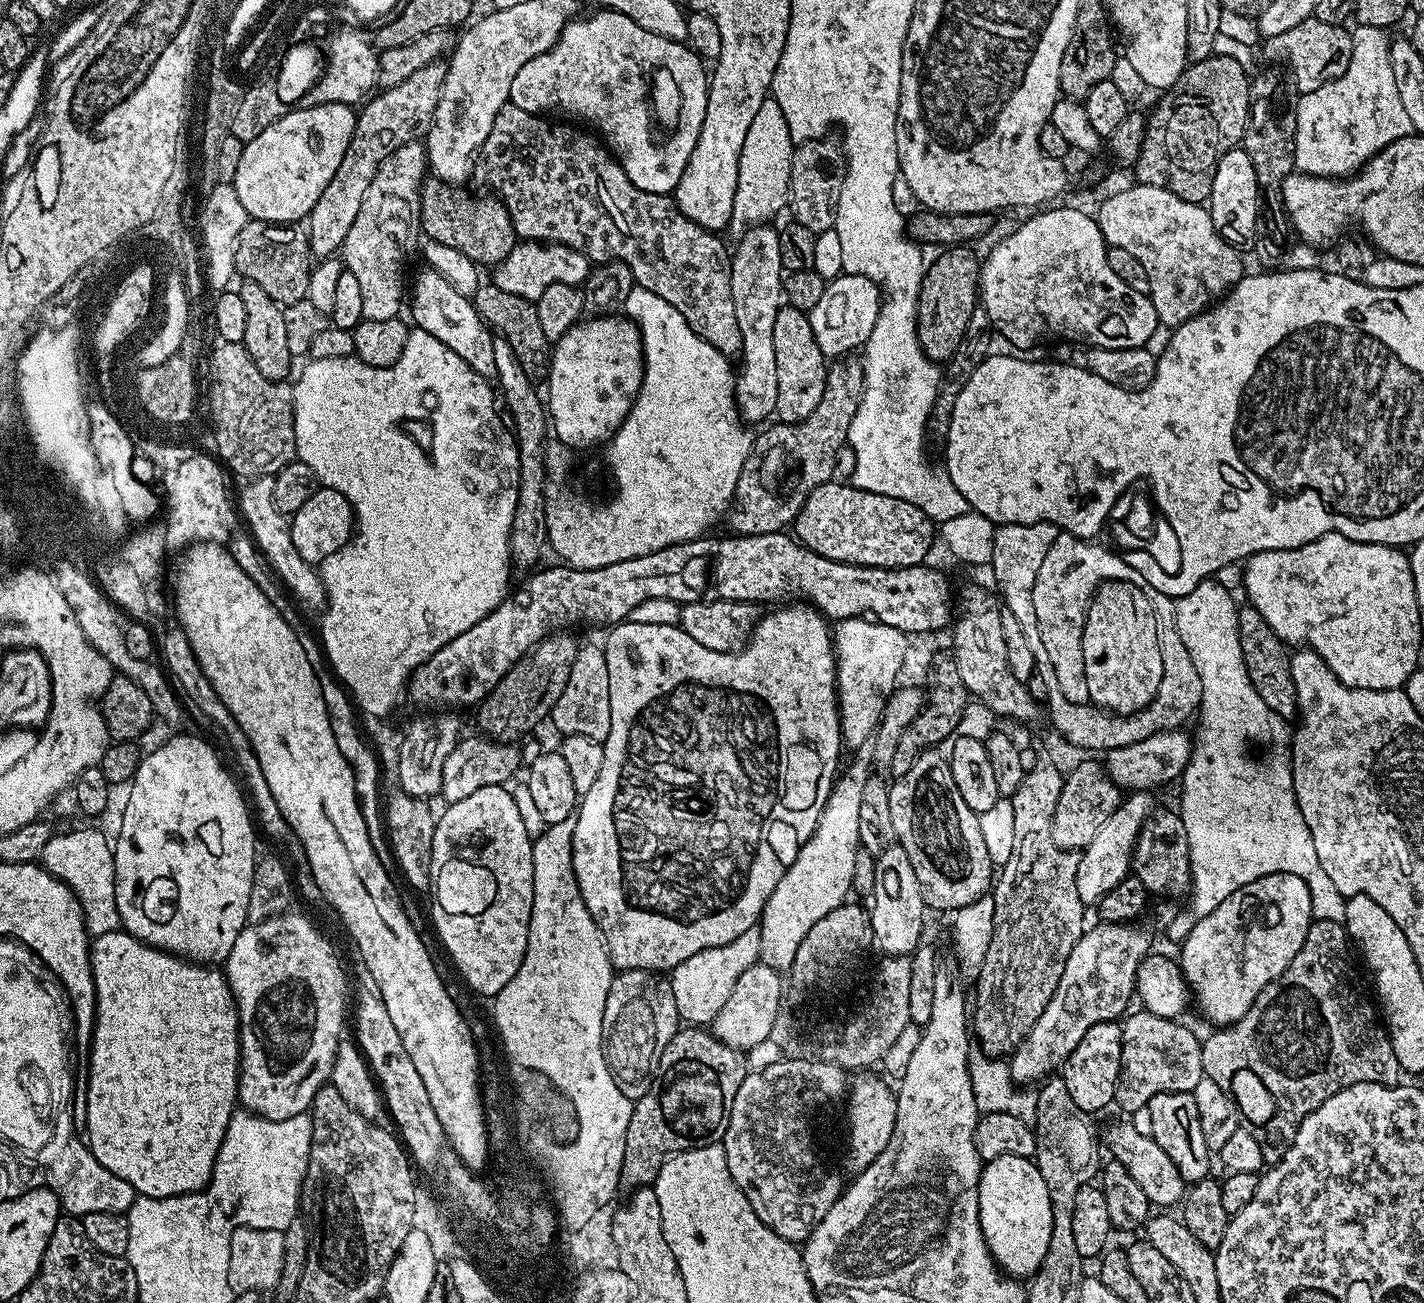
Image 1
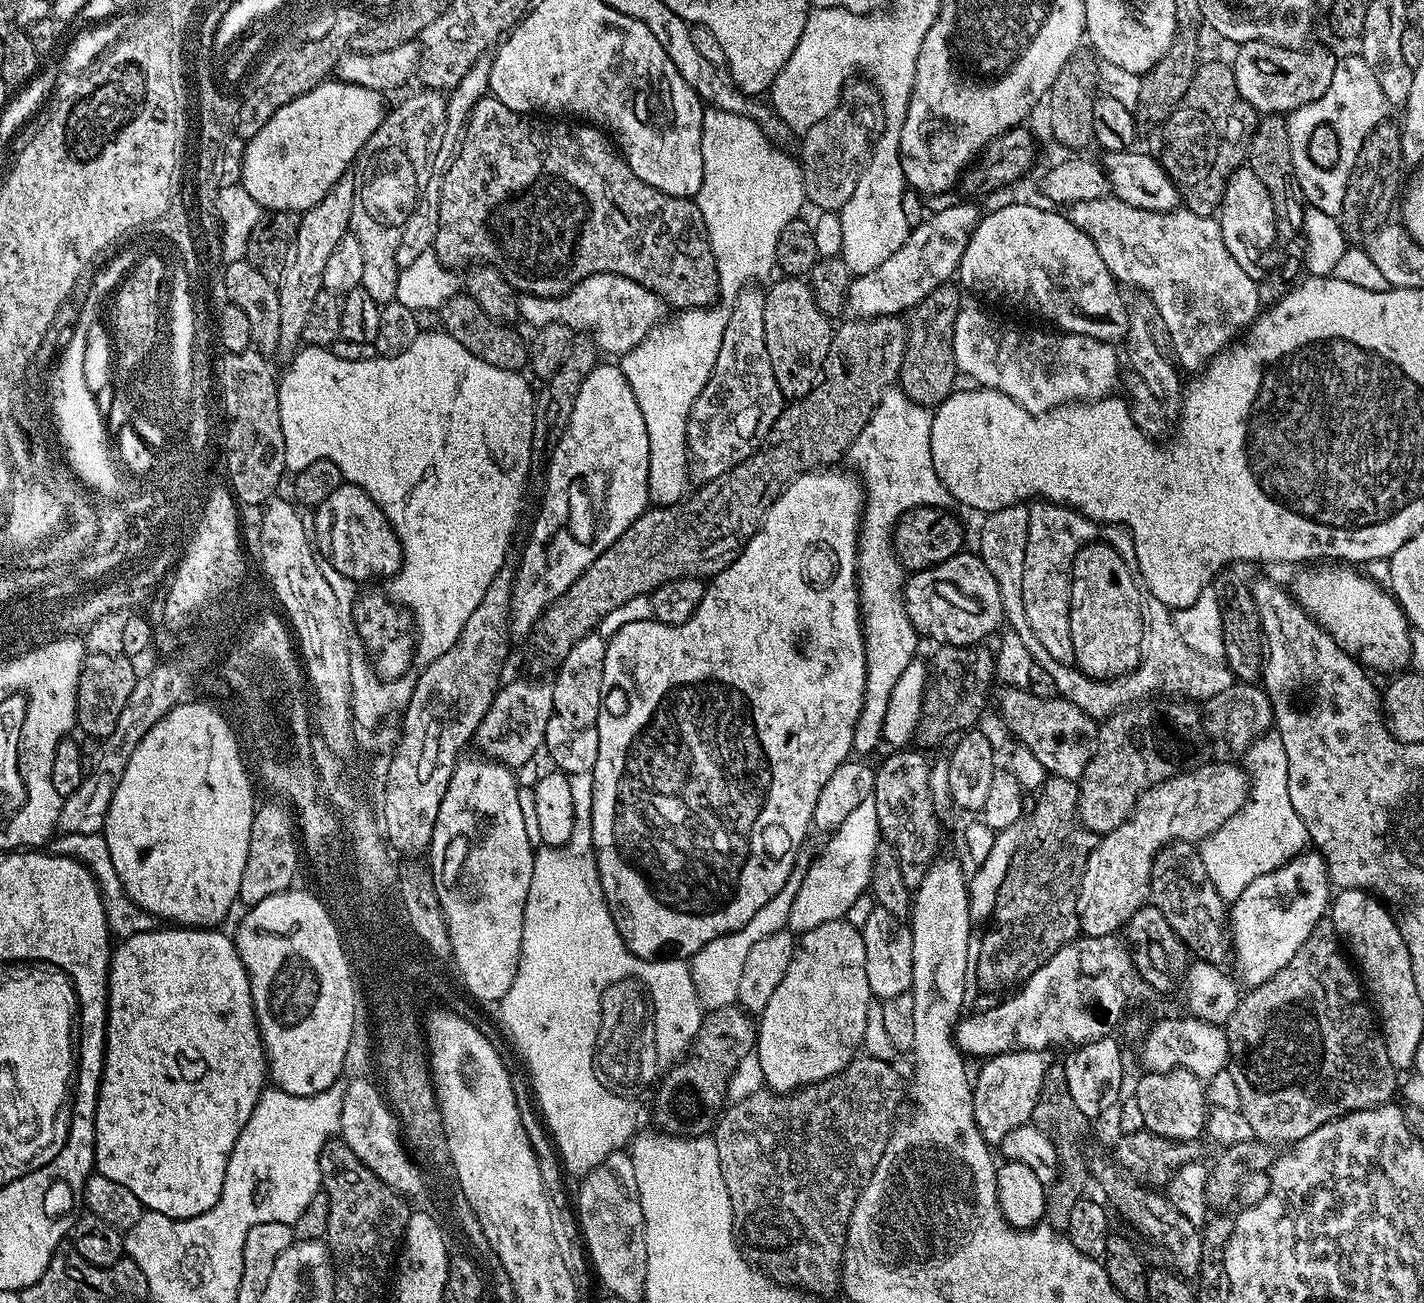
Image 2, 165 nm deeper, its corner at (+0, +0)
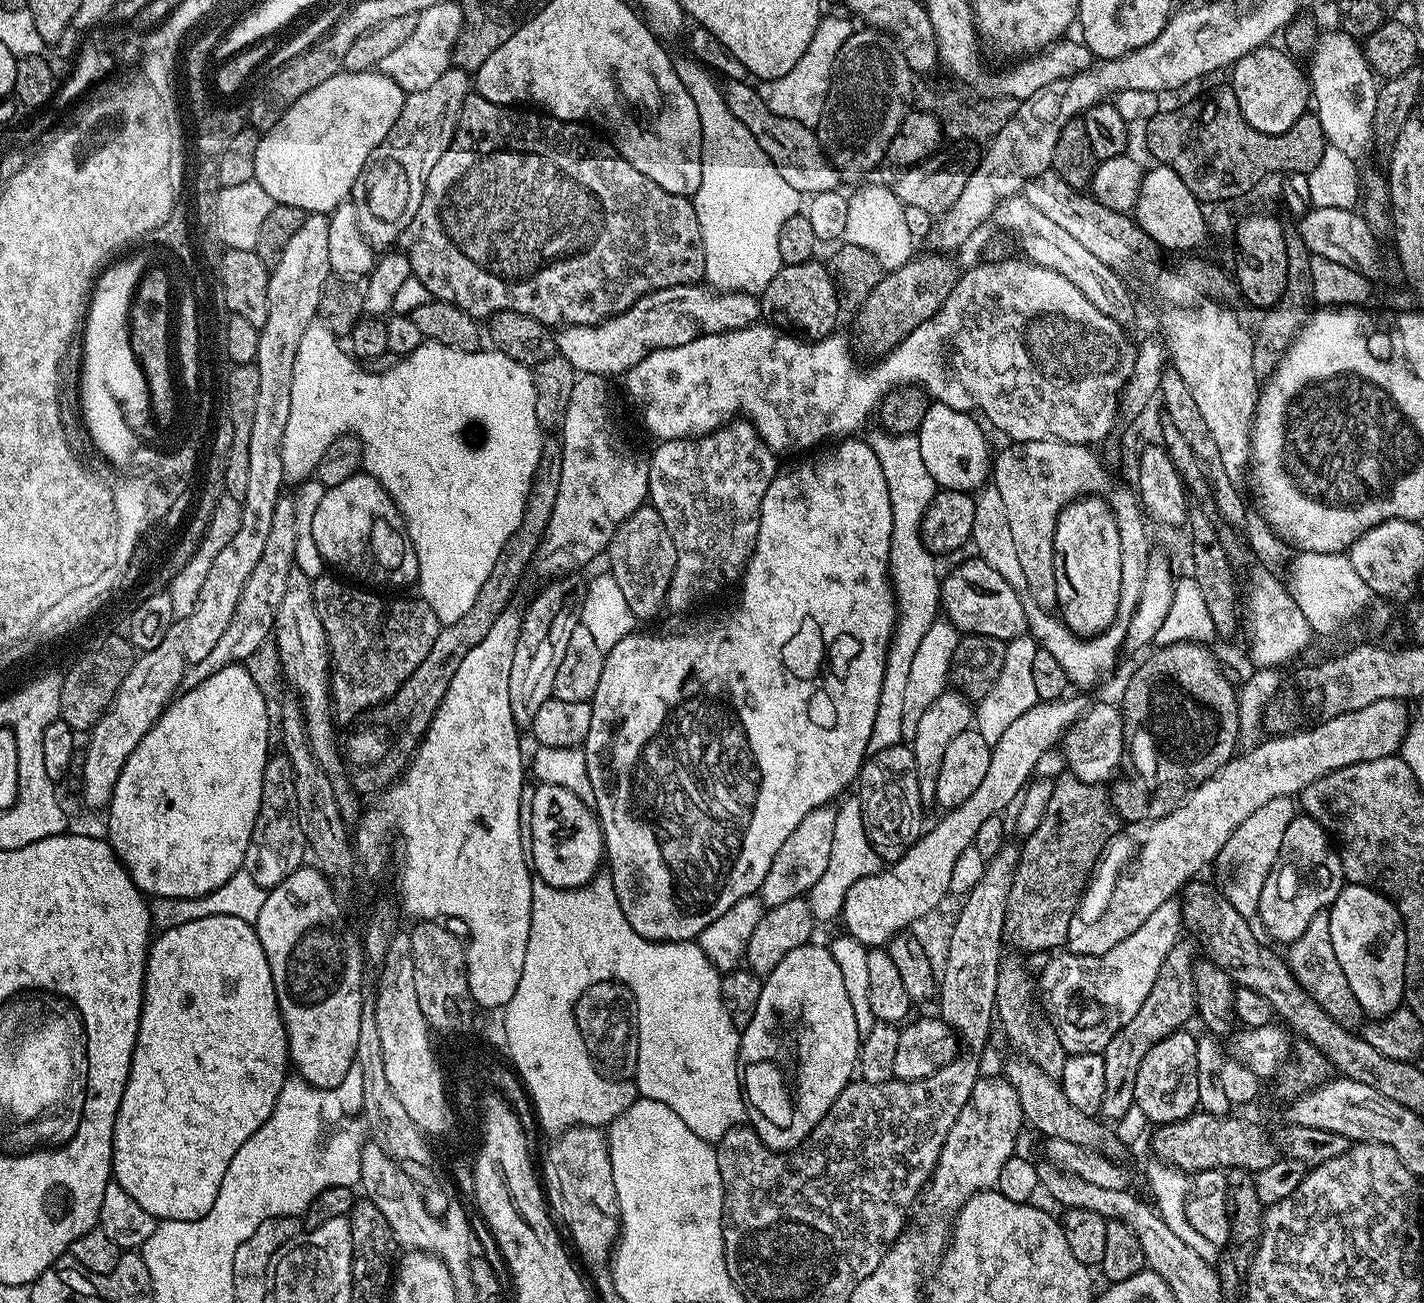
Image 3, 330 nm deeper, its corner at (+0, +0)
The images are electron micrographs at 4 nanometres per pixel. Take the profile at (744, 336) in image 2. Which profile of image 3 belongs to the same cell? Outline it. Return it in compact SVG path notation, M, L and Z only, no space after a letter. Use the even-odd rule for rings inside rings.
M742 418L725 423L723 427L708 435L660 442L656 446L656 449L651 449L648 461L648 500L651 507L658 510L676 547L676 569L668 587L667 603L688 608L695 600L700 600L703 596L712 596L727 584L735 585L743 577L752 551L756 549L762 498L770 482L778 474L778 456L768 448L756 432L755 426ZM724 496L748 498L736 498L742 500L738 502L744 504L742 508L728 508Z

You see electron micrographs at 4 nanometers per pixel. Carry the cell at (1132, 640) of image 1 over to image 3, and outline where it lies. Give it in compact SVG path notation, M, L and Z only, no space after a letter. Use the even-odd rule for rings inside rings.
M1077 498L1067 504L1054 530L1054 582L1059 615L1077 636L1095 638L1118 620L1122 564L1122 542L1107 503L1100 498Z

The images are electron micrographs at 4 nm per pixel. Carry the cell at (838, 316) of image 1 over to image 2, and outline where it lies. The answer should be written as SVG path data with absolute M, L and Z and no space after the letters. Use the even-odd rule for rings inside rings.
M975 203L952 204L941 212L929 215L909 231L906 242L882 266L855 277L848 287L847 311L856 318L900 316L915 308L930 290L949 283L957 275L968 237L976 229L982 215Z

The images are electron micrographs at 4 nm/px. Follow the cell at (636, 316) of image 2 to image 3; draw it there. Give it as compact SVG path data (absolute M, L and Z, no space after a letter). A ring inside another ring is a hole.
M683 284L650 292L625 312L617 312L599 324L561 327L557 331L561 332L555 333L554 348L572 363L577 373L612 378L615 372L628 373L649 352L658 348L682 346L701 335L736 331L755 325L760 319L760 302L755 295L742 292L713 294L707 287Z

